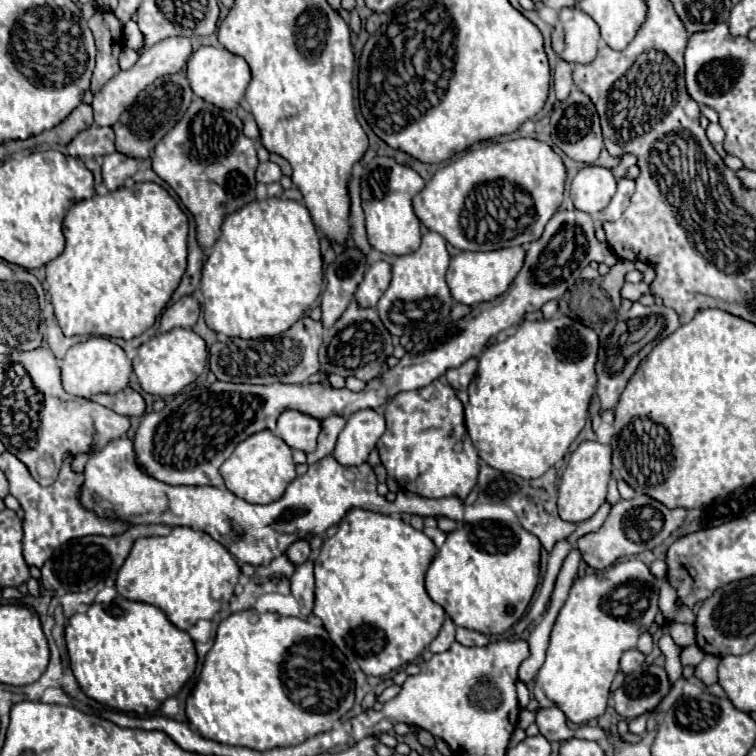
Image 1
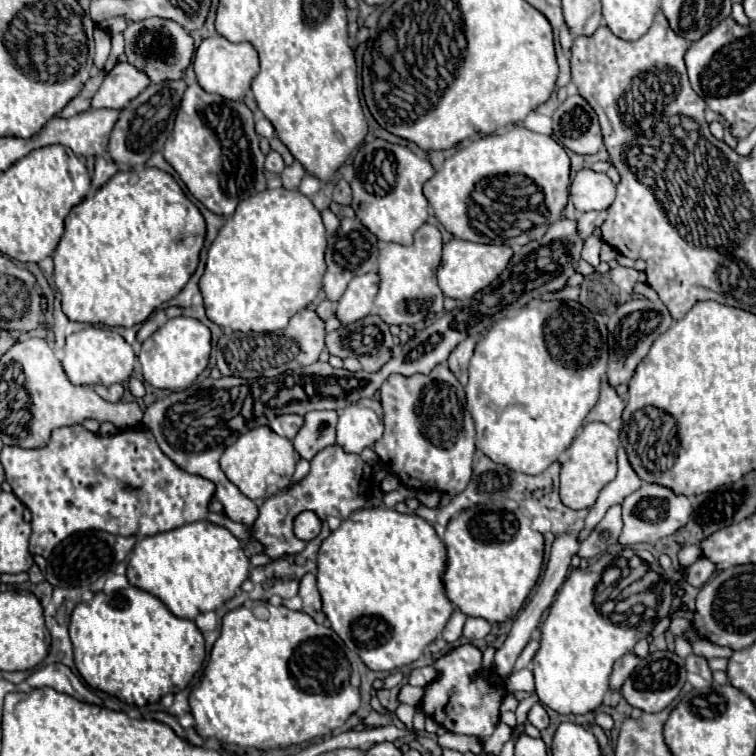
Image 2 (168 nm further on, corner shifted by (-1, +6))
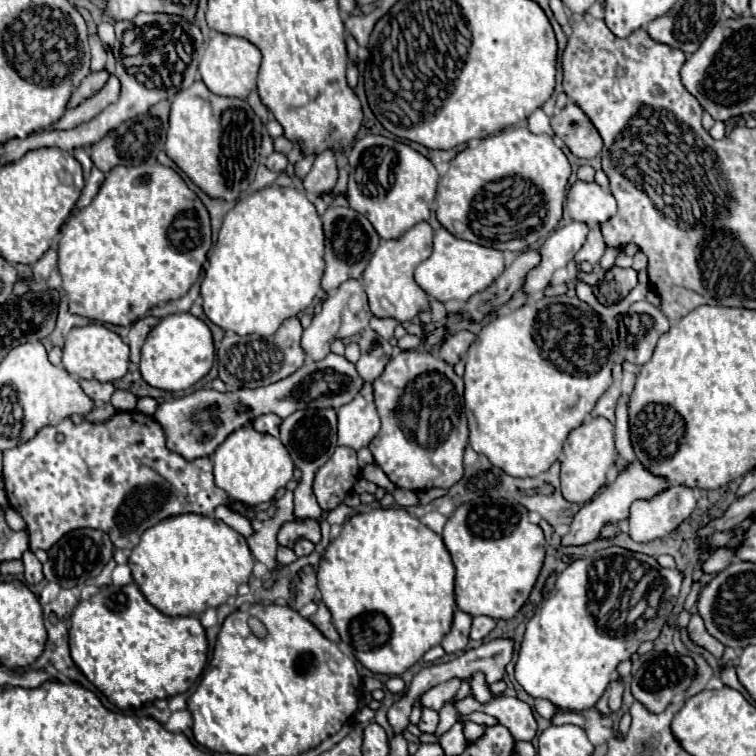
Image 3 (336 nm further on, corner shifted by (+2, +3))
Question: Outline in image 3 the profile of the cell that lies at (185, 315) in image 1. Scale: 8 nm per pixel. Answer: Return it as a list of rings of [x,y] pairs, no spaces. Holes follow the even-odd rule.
[[[148,315],[148,317],[142,317],[138,319],[132,327],[130,327],[130,333],[128,333],[128,345],[130,345],[130,359],[134,363],[140,361],[140,349],[148,337],[148,333],[152,331],[152,327],[158,323],[156,317]]]

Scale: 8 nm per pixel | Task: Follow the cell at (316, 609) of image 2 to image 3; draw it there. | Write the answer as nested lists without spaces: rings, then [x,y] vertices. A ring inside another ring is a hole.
[[[322,601],[318,603],[316,613],[310,617],[310,623],[312,623],[312,625],[316,625],[316,627],[324,633],[324,637],[328,637],[330,641],[334,641],[334,643],[338,643],[338,641],[340,641],[340,637],[338,637],[336,629],[334,629],[334,627],[332,627],[332,623],[330,623],[330,611],[324,607],[324,603],[322,603]]]

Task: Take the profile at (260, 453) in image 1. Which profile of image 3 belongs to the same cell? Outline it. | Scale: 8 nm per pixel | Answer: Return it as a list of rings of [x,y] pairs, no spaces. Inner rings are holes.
[[[242,427],[234,431],[212,455],[214,461],[214,477],[216,485],[224,489],[232,499],[242,501],[246,505],[258,505],[264,501],[270,501],[280,487],[286,487],[286,483],[294,477],[294,463],[282,445],[280,439],[258,433],[252,427]]]

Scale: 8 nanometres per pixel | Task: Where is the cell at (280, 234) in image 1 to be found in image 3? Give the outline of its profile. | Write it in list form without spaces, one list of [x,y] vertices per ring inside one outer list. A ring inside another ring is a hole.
[[[276,185],[264,187],[234,205],[222,221],[216,247],[208,259],[200,295],[204,299],[206,317],[238,335],[260,335],[268,337],[278,331],[284,319],[298,315],[312,305],[320,291],[320,277],[324,273],[324,231],[322,221],[314,205],[304,193],[296,189],[282,189]]]

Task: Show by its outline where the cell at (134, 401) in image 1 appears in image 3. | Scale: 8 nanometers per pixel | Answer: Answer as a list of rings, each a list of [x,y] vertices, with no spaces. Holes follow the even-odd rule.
[[[82,379],[80,385],[86,391],[86,395],[94,399],[94,403],[108,403],[110,397],[112,397],[112,393],[116,391],[112,383],[100,383],[100,381],[94,381],[94,379],[92,381]]]

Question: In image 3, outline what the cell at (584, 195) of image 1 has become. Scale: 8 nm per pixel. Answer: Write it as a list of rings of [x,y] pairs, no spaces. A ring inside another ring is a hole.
[[[578,179],[568,191],[568,211],[574,221],[600,225],[616,213],[616,199],[598,183]]]

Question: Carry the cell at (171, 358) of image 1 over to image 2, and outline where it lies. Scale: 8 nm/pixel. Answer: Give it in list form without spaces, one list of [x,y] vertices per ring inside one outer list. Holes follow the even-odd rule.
[[[177,316],[167,320],[149,340],[143,342],[139,362],[143,378],[155,388],[181,390],[187,388],[205,368],[211,356],[211,332],[205,324],[191,316]]]

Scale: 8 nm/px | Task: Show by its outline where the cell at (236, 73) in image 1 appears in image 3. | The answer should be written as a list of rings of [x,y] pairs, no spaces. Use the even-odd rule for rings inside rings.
[[[214,33],[214,37],[208,41],[208,45],[204,49],[198,71],[202,75],[204,85],[212,93],[222,95],[222,97],[246,99],[256,87],[256,75],[260,69],[260,61],[262,61],[262,55],[250,41],[246,41],[242,37],[230,37],[224,33]]]

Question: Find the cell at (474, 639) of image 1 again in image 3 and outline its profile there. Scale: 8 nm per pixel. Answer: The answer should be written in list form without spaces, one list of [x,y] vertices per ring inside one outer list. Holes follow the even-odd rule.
[[[474,617],[472,621],[472,631],[470,631],[470,639],[480,641],[484,639],[492,629],[496,627],[496,621],[490,617]]]

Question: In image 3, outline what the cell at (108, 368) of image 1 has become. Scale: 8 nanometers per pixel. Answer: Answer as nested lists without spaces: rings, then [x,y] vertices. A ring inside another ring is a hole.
[[[90,323],[84,327],[74,327],[68,333],[68,339],[64,343],[64,355],[62,355],[62,367],[78,377],[78,379],[98,379],[98,381],[118,381],[128,371],[128,345],[108,327],[100,323]]]

